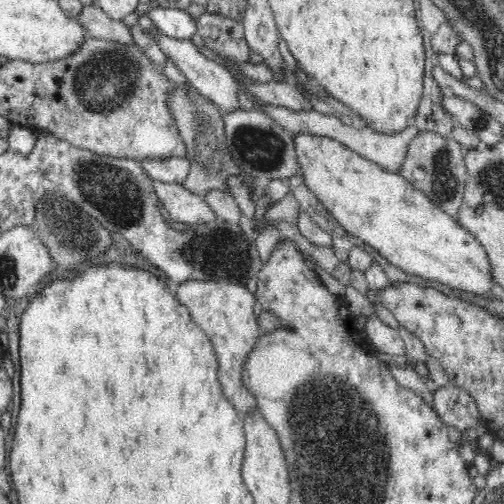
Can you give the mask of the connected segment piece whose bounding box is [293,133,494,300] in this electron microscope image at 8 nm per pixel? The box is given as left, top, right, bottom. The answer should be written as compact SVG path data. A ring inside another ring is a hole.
M304 133L293 134L300 174L306 186L320 200L323 207L337 220L349 237L359 238L365 245L376 249L389 263L401 272L421 276L439 282L454 290L466 290L466 294L494 300L494 280L491 262L483 245L462 225L458 219L435 206L420 190L400 173L392 173L366 156L358 154L341 142L324 136Z

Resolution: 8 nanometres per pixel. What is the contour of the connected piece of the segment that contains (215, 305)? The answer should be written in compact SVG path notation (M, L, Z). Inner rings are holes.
M188 280L180 283L175 295L212 344L217 362L217 379L226 398L241 415L247 413L249 409L257 410L254 397L241 379L241 365L262 334L254 317L254 306L257 301L254 291L238 282Z

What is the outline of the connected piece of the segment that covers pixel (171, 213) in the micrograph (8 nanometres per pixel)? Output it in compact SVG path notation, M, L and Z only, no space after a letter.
M153 181L162 210L173 223L206 224L218 220L204 197L190 192L181 183Z

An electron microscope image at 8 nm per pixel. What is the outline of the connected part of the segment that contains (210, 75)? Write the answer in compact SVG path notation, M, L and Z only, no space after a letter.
M146 14L133 20L140 24L146 34L158 42L162 52L172 58L174 64L178 66L188 79L189 84L192 84L199 93L209 98L223 112L232 112L232 110L240 108L240 102L238 101L238 87L240 84L232 77L230 71L226 70L226 67L202 55L191 40L176 40L166 36Z

